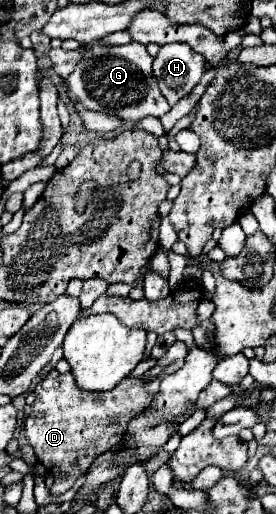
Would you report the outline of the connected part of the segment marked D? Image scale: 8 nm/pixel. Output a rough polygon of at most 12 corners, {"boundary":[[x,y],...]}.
{"boundary":[[50,370],[26,396],[24,424],[58,496],[144,412],[160,380],[108,392]]}

